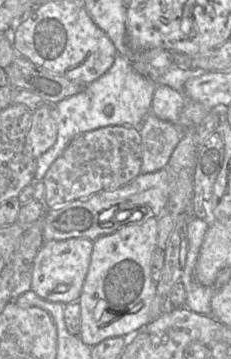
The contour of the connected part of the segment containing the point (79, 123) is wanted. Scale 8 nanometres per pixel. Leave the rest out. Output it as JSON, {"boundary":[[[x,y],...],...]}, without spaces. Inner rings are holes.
{"boundary":[[[117,51],[113,65],[105,74],[87,84],[82,92],[51,105],[51,116],[57,127],[57,139],[55,144],[36,160],[35,181],[43,180],[51,164],[78,134],[106,126],[139,127],[151,112],[156,85],[149,77],[138,73],[128,58]],[[107,105],[113,107],[110,116],[104,113]]]}

